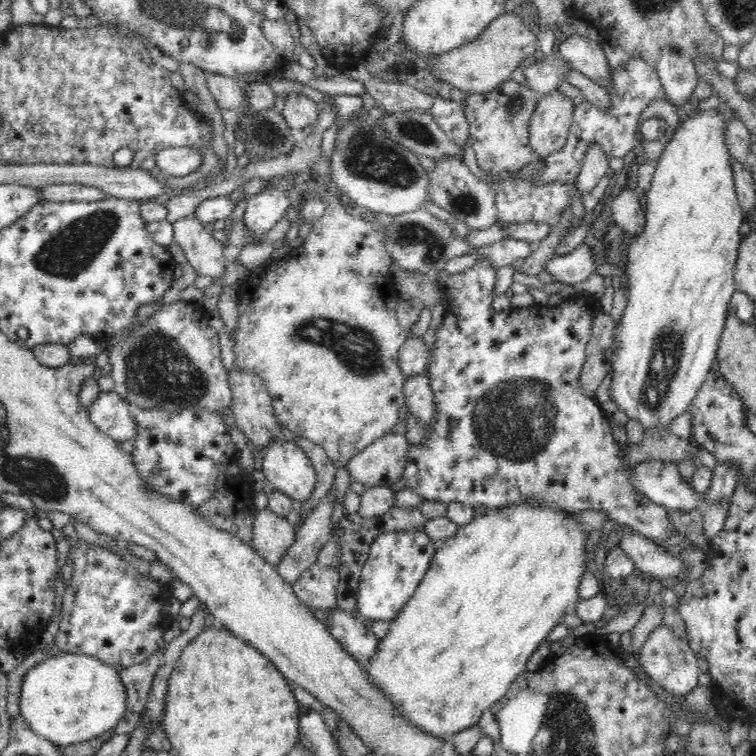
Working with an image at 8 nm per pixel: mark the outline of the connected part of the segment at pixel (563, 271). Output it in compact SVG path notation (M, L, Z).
M580 244L573 251L548 260L546 270L554 280L574 285L588 280L595 273L596 266L594 252L590 251L587 244Z

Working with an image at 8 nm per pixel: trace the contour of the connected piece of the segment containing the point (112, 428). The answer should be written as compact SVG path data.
M116 391L101 392L89 406L89 417L92 424L116 442L135 440L137 426L130 416L128 404Z

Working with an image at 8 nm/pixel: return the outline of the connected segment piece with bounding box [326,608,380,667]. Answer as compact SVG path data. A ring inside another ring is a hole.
M340 608L327 612L327 630L352 655L358 665L365 667L376 654L380 639L376 638L371 628L364 625L364 620L360 617L354 617Z

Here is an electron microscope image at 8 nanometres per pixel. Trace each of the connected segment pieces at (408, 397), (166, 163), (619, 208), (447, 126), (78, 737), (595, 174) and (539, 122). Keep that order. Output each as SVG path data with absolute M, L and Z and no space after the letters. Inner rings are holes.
M427 374L405 378L403 391L409 414L413 414L420 425L430 429L432 420L436 418L436 405Z
M165 148L155 154L155 166L158 166L162 173L181 177L198 170L203 163L203 157L204 153L199 148Z
M630 189L622 190L611 205L614 220L631 237L638 236L638 232L644 228L644 210L643 197Z
M436 96L432 103L431 114L436 124L463 152L466 143L470 140L470 134L462 103Z
M62 653L49 657L23 678L20 715L40 737L58 746L78 744L112 731L128 711L120 674L92 655Z
M592 143L584 155L581 162L581 171L575 182L577 193L581 196L581 201L582 196L588 194L590 190L594 190L596 185L602 180L602 176L610 172L608 163L609 156L604 153L604 149L598 143Z
M558 91L540 98L529 121L528 143L532 151L545 158L564 148L575 108L574 102Z

